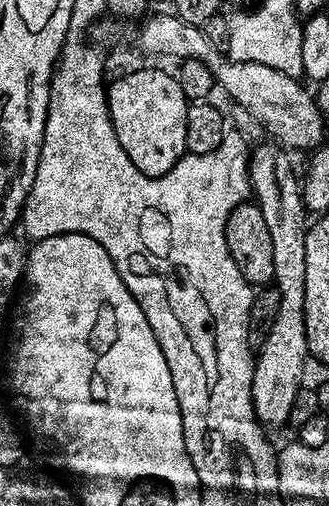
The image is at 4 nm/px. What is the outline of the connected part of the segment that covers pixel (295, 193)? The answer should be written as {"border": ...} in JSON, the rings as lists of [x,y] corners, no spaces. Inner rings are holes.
{"border":[[[264,142],[254,146],[249,156],[249,185],[259,213],[263,213],[263,222],[271,232],[275,260],[272,286],[279,293],[279,314],[253,360],[251,397],[258,421],[262,427],[272,429],[288,424],[291,404],[295,401],[295,393],[302,389],[301,378],[309,359],[307,329],[303,325],[303,297],[307,294],[307,229],[311,219],[301,196],[302,180],[293,172],[293,163],[285,156],[288,154],[276,142]]]}

